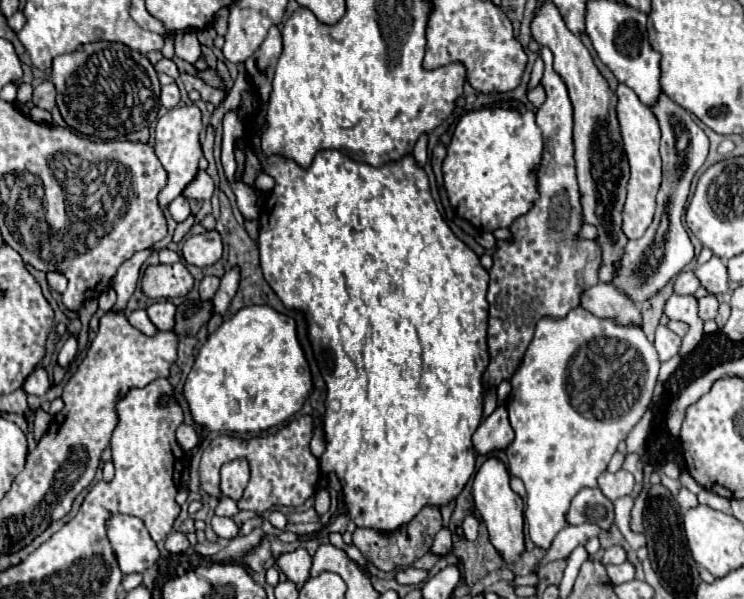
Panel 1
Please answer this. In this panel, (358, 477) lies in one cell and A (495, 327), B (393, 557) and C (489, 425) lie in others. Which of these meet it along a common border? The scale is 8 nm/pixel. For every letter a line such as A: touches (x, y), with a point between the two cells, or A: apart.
A: touches (487, 329)
B: touches (400, 524)
C: touches (472, 436)

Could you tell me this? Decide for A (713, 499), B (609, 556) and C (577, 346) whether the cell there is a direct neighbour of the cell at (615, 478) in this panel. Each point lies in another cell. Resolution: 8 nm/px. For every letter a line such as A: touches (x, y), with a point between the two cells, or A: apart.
A: apart
B: apart
C: touches (598, 477)

